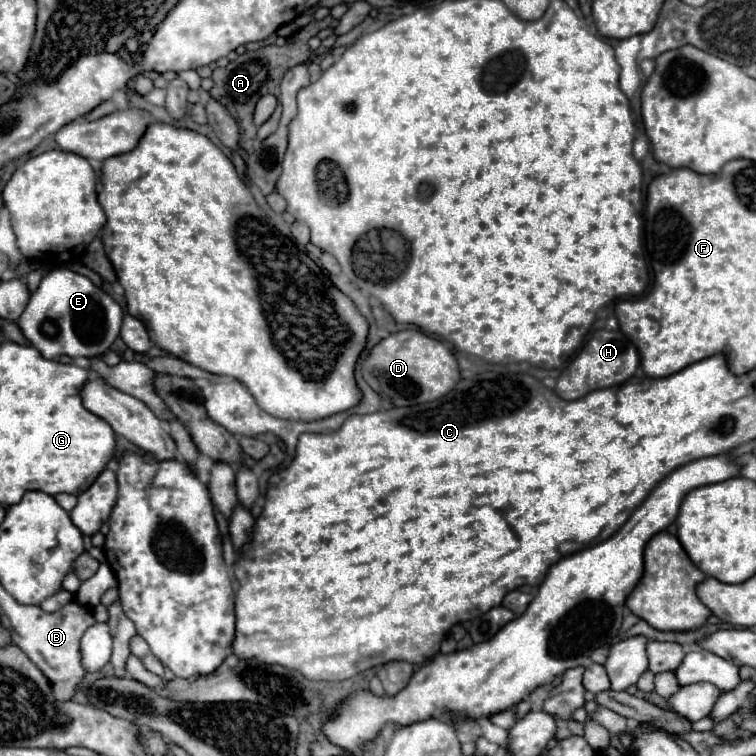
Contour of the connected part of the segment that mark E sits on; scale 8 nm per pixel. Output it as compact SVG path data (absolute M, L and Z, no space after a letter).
M57 268L45 274L15 324L21 328L27 342L41 352L43 358L57 358L61 354L67 354L71 358L97 358L105 354L117 340L121 320L123 310L107 292L101 290L99 300L99 288L89 278L67 268Z

